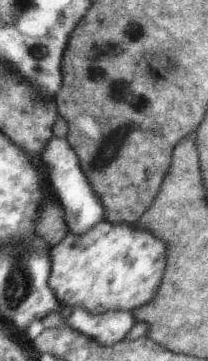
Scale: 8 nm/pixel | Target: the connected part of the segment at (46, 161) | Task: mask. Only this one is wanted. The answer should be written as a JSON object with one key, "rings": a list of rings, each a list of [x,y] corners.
{"rings":[[[52,135],[48,147],[41,157],[43,165],[47,170],[47,177],[51,183],[51,187],[55,191],[55,195],[60,201],[60,205],[64,207],[64,218],[67,223],[68,230],[75,234],[83,234],[91,227],[94,227],[102,220],[109,219],[108,209],[102,203],[102,198],[98,197],[97,189],[94,189],[93,182],[89,180],[88,174],[80,161],[80,155],[71,144],[69,138],[59,138]]]}

